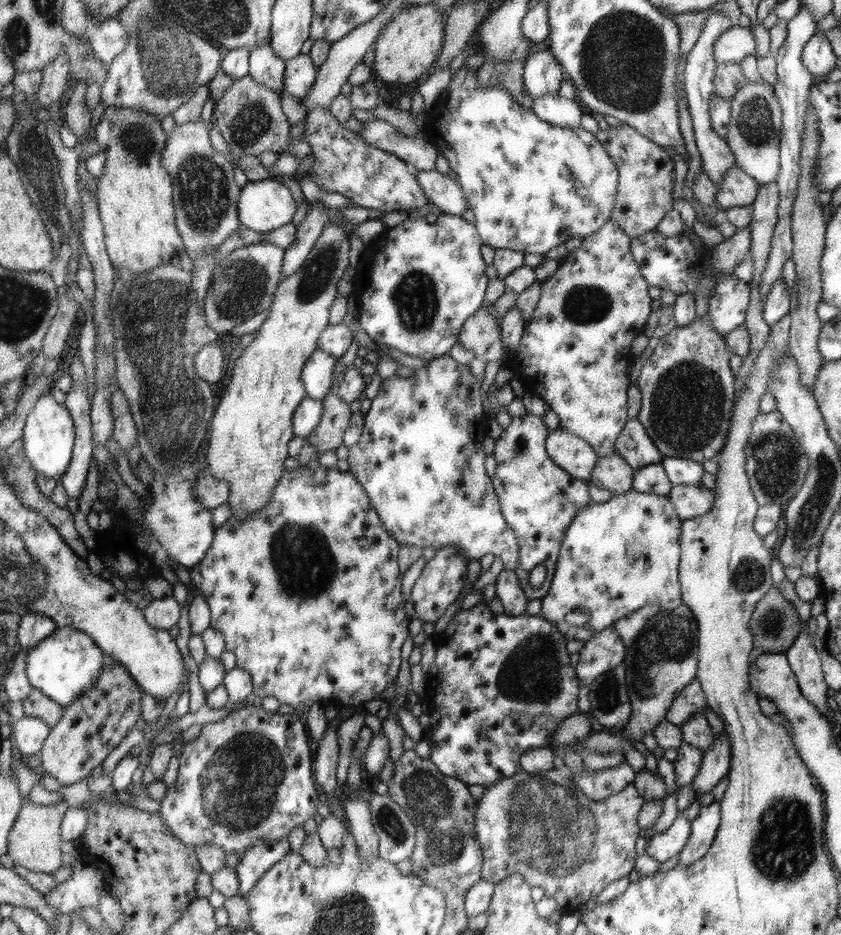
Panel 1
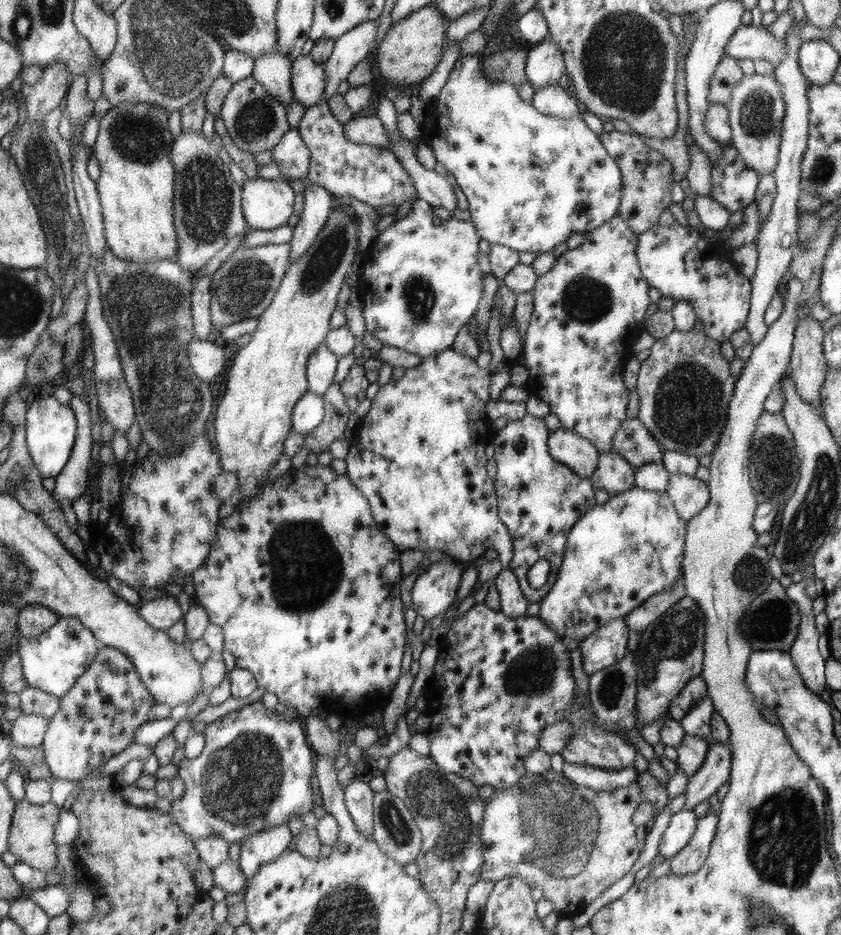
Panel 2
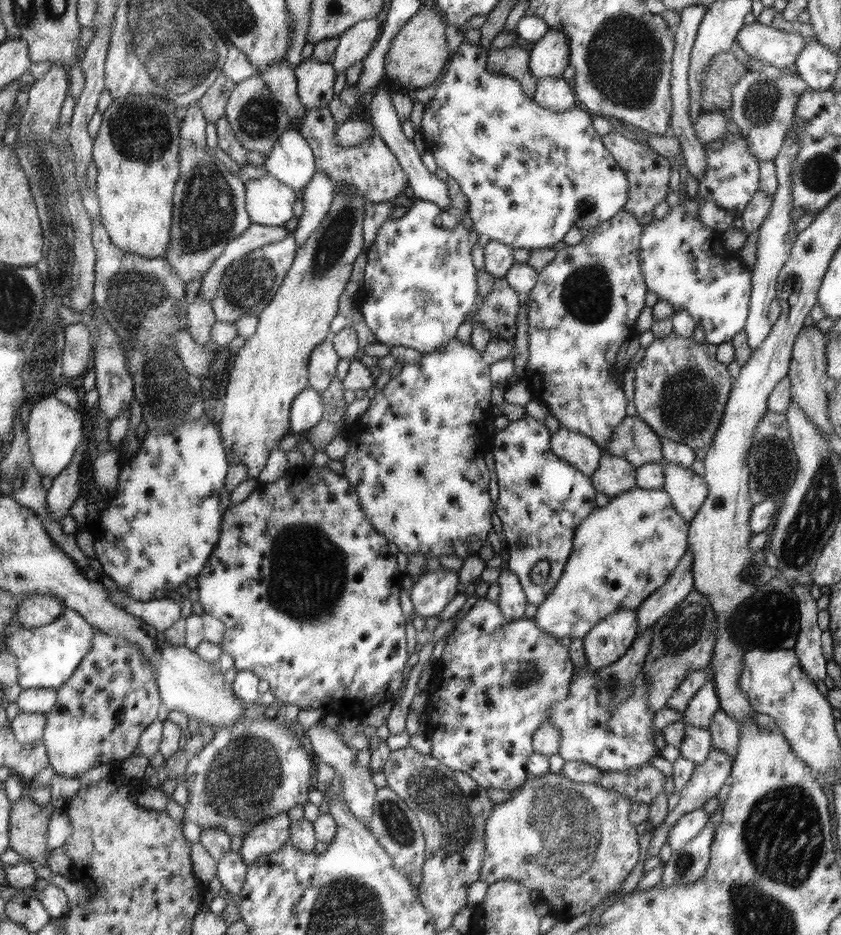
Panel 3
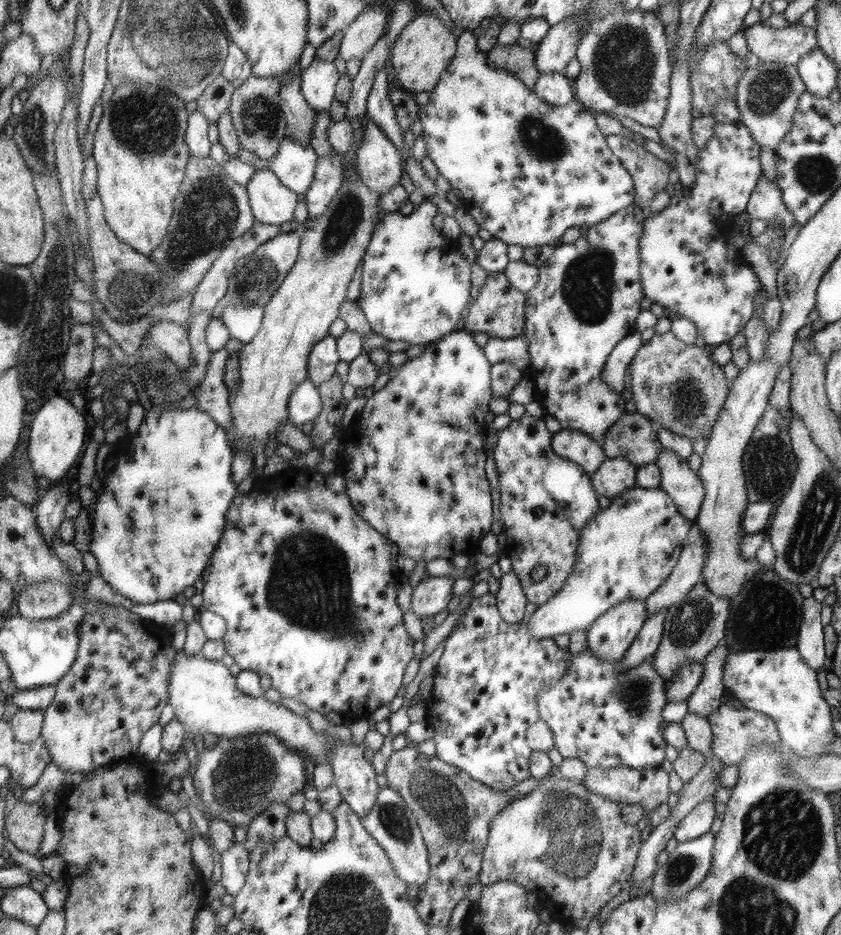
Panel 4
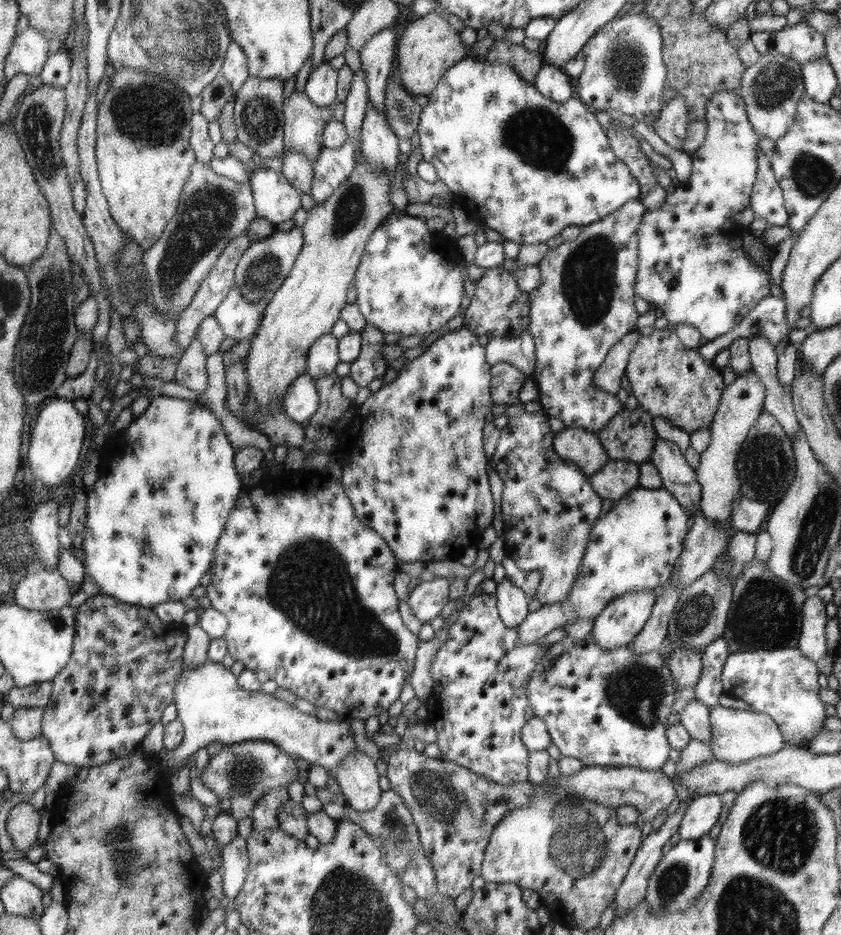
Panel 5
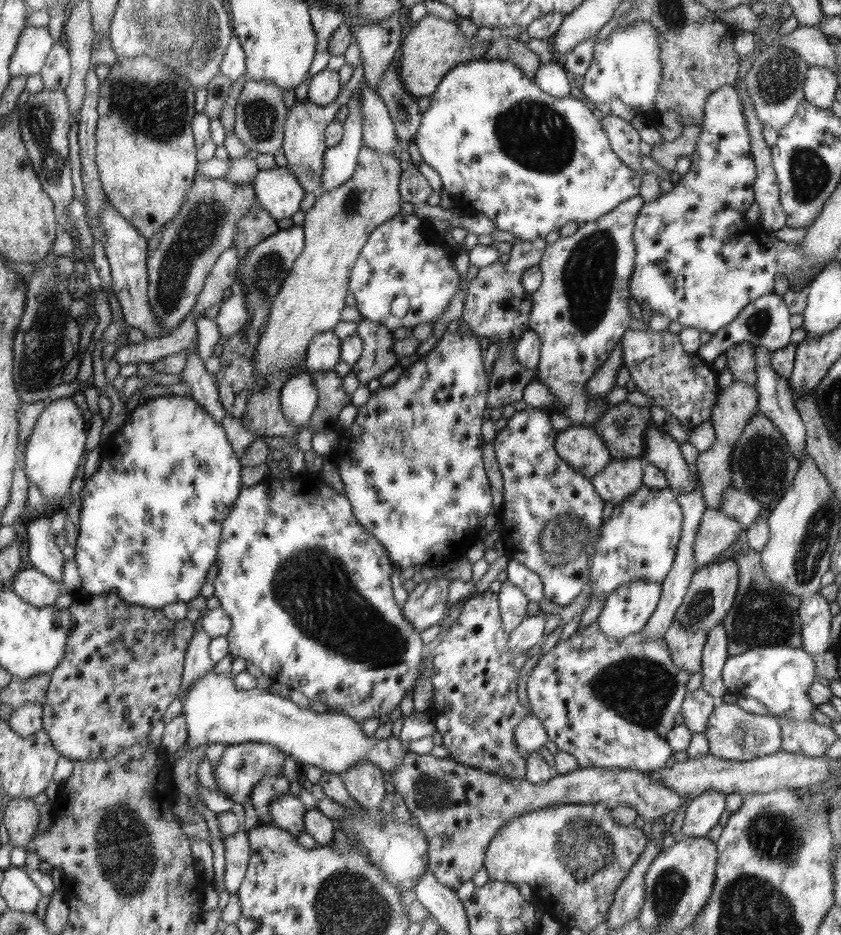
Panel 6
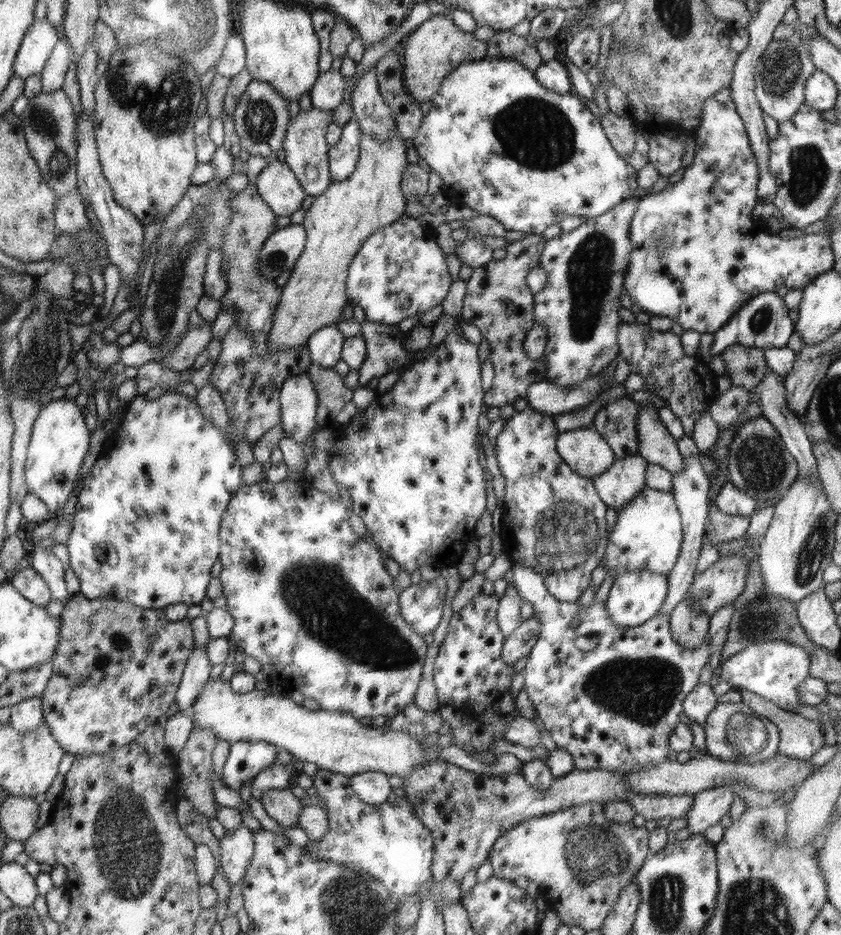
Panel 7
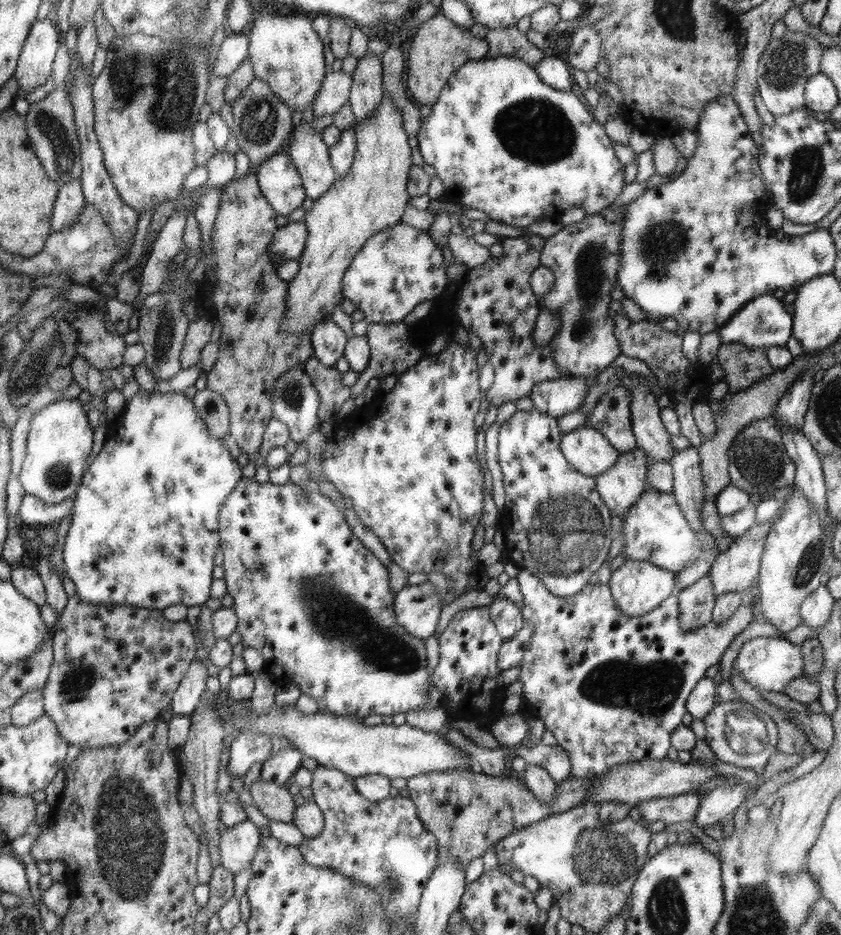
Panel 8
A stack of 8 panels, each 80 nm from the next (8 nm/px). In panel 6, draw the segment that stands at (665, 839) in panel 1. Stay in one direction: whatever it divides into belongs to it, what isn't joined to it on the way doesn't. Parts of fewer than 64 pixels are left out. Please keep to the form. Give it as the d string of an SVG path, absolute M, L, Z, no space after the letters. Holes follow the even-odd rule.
M710 791L693 798L686 804L682 834L684 837L704 836L718 824L725 810L726 794Z

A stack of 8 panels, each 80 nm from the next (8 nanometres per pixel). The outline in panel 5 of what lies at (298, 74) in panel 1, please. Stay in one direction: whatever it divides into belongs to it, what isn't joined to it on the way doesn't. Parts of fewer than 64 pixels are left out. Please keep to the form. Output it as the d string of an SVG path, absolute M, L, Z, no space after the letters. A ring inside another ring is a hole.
M328 61L312 70L304 86L304 94L318 107L329 107L336 102L337 71Z

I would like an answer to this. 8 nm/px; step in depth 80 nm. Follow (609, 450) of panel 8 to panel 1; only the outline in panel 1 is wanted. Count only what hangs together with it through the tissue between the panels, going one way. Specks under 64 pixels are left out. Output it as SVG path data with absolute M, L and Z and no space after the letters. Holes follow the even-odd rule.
M563 428L549 432L545 449L556 466L560 466L570 477L584 482L591 478L599 458L588 441Z

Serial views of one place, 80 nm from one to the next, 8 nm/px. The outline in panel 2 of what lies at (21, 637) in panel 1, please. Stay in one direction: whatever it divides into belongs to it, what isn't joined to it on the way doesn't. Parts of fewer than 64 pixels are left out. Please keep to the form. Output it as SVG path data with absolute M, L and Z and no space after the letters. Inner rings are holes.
M38 604L26 605L18 612L17 630L28 638L34 638L58 622L59 614L54 613L52 609Z

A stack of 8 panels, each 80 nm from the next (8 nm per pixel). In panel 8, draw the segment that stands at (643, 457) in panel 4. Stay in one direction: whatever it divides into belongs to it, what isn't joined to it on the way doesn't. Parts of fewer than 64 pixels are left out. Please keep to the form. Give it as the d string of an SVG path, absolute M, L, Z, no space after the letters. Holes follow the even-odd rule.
M619 384L594 406L589 416L589 426L598 430L619 453L637 448L631 425L631 394Z

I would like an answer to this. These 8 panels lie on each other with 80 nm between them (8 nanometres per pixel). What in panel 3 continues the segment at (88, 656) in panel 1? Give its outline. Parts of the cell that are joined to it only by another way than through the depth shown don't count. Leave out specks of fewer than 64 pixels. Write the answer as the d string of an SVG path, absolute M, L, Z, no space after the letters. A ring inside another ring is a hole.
M72 609L64 610L63 615L54 622L44 624L38 628L26 628L22 625L18 626L18 628L12 628L13 626L9 629L9 635L3 643L6 646L6 650L10 651L17 658L18 684L21 690L28 688L53 688L58 691L60 687L68 683L68 680L75 674L83 659L93 648L93 636L95 636L93 626L88 624L88 621L80 616L80 613L76 613Z

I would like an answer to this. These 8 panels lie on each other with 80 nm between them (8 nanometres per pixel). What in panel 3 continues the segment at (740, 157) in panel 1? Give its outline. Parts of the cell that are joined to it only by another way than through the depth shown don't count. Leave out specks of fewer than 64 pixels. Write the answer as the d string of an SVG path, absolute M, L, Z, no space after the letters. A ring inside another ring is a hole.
M764 65L761 72L747 71L732 87L732 104L727 113L759 163L763 160L774 160L780 152L785 135L794 123L798 96L808 87L790 68L782 70L772 65Z

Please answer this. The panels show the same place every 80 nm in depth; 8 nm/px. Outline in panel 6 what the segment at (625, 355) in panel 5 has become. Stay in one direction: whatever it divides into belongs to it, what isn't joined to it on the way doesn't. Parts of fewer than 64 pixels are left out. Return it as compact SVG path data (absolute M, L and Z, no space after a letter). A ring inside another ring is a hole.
M618 343L610 353L608 360L596 370L590 380L587 380L586 388L589 398L604 398L616 386L616 374L623 366L623 352Z

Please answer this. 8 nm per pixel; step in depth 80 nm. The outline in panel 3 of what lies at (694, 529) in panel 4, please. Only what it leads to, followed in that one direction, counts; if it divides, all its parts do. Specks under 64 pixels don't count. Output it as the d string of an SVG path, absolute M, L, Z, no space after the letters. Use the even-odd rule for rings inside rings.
M690 547L686 554L670 575L668 582L655 590L638 608L636 614L638 638L649 626L653 626L658 619L662 619L670 610L673 610L692 594L693 578L691 578Z

